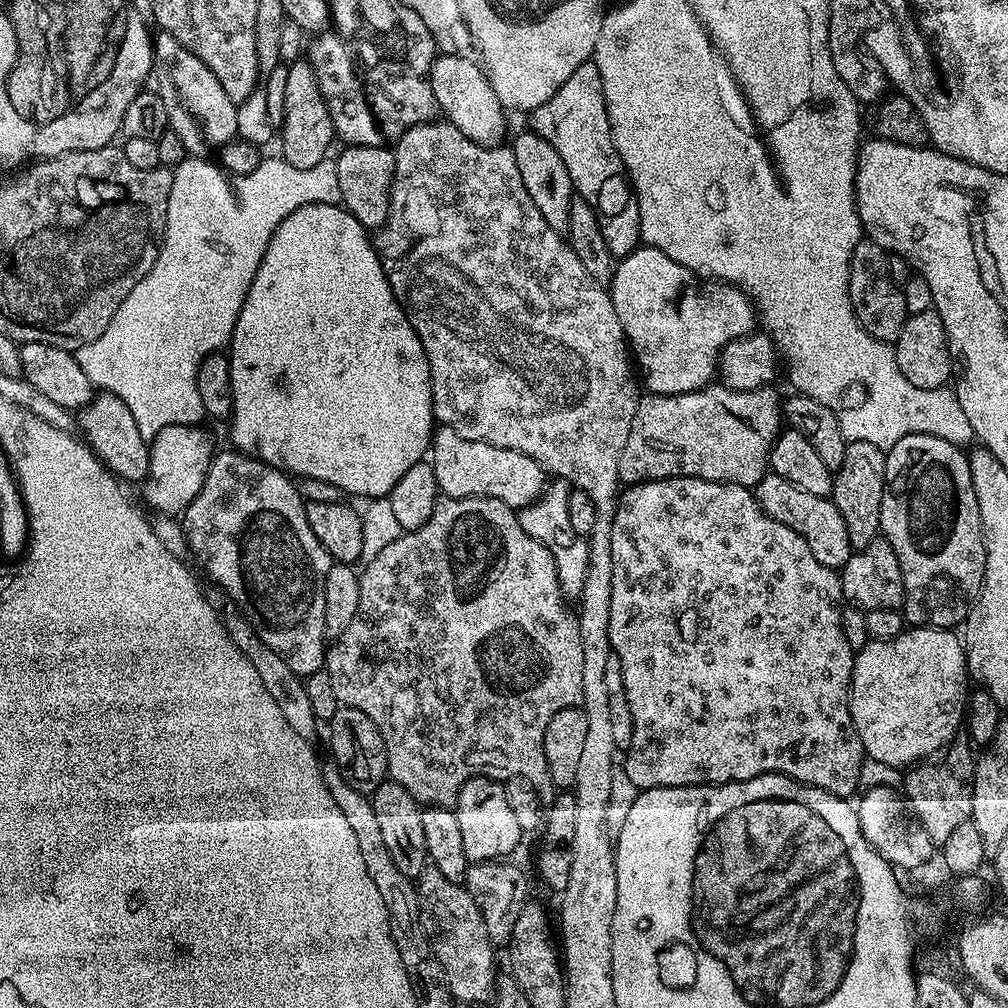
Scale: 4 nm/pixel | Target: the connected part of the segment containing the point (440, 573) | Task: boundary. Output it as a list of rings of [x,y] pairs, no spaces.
[[[471,496],[470,498],[454,498],[453,500],[441,498],[437,500],[434,506],[434,514],[430,514],[430,519],[426,521],[426,526],[422,526],[413,532],[404,532],[397,540],[390,542],[390,546],[385,546],[378,553],[378,558],[367,561],[363,567],[364,570],[362,568],[359,573],[361,593],[359,595],[358,612],[355,614],[350,626],[342,631],[340,636],[331,641],[330,647],[326,652],[326,669],[328,668],[328,684],[332,687],[333,694],[336,695],[337,701],[335,703],[346,708],[360,710],[378,728],[385,743],[386,762],[388,763],[387,775],[391,780],[398,782],[398,786],[410,790],[412,797],[420,801],[421,805],[435,806],[437,808],[452,808],[456,803],[456,793],[459,792],[460,787],[472,776],[480,773],[490,777],[491,780],[499,780],[501,782],[508,780],[512,776],[517,776],[523,780],[529,780],[538,790],[544,790],[546,786],[549,787],[548,767],[546,766],[546,754],[544,753],[546,726],[550,726],[550,718],[554,718],[554,714],[558,714],[558,710],[575,708],[580,704],[580,699],[582,698],[582,638],[578,634],[578,616],[573,609],[572,612],[568,609],[569,601],[566,599],[563,590],[560,589],[558,570],[550,550],[546,550],[546,546],[542,546],[542,542],[538,542],[538,538],[530,538],[530,534],[526,534],[526,530],[522,530],[519,515],[513,508],[502,503],[501,500],[495,500],[489,496]]]

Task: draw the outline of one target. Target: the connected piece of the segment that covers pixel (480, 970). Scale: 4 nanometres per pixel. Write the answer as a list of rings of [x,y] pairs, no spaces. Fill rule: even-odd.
[[[431,864],[416,881],[419,920],[434,956],[446,974],[447,986],[455,999],[464,1002],[489,1003],[496,992],[494,968],[495,947],[489,942],[484,919],[477,903],[461,883],[450,882]]]

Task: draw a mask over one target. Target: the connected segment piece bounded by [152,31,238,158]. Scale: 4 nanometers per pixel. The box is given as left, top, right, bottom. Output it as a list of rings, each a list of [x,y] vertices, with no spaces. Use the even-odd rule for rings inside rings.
[[[162,31],[155,33],[152,41],[152,71],[159,77],[160,97],[166,105],[168,127],[174,134],[178,134],[188,154],[204,158],[207,152],[215,153],[237,139],[237,105],[226,94],[226,90],[222,90],[218,78],[206,70],[206,62],[190,54],[190,50],[178,43],[174,34]]]

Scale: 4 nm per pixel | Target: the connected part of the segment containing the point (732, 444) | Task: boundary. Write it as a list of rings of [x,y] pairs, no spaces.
[[[713,382],[706,388],[677,396],[641,395],[636,401],[630,438],[626,438],[626,446],[622,446],[621,485],[631,486],[645,484],[647,480],[669,480],[685,476],[755,489],[765,472],[769,471],[768,455],[782,431],[782,400],[776,397],[774,389],[769,386],[739,392],[720,382]]]

